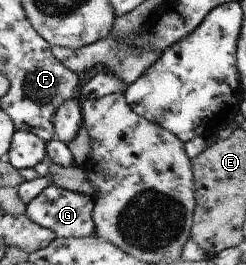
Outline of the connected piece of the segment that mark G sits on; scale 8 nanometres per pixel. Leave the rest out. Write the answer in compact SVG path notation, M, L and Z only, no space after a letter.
M50 183L40 195L27 200L26 215L39 226L52 230L56 238L81 238L95 235L95 223L92 217L94 206L93 197Z

